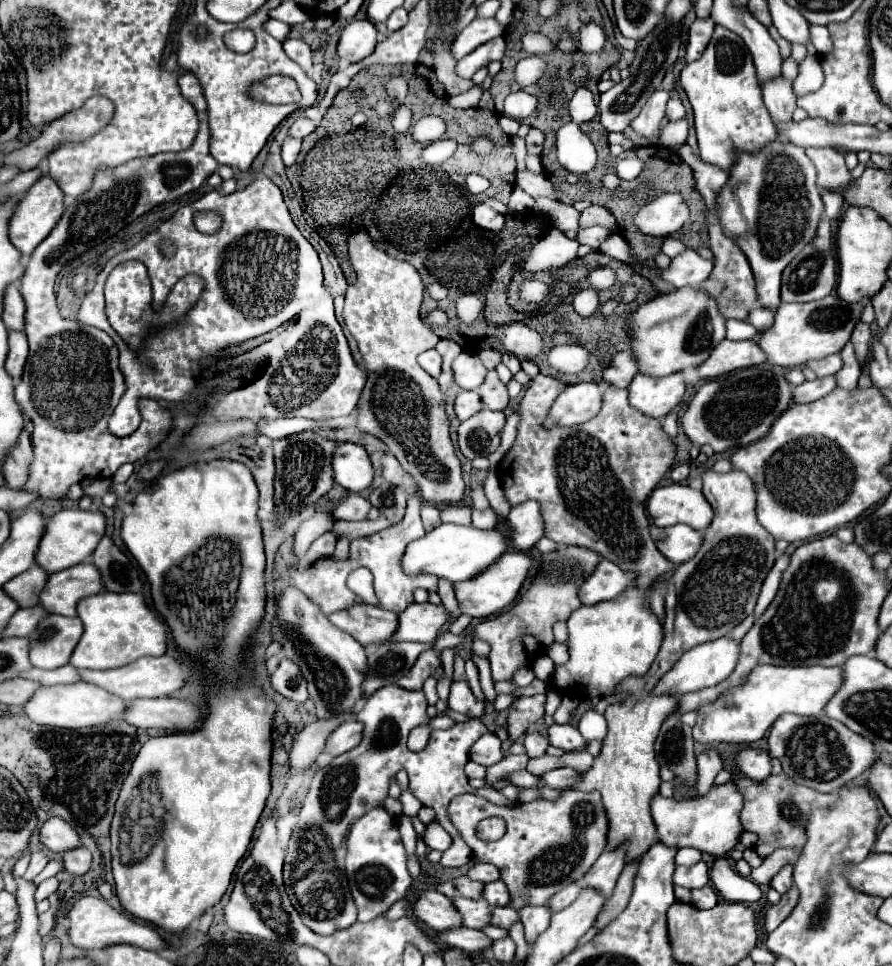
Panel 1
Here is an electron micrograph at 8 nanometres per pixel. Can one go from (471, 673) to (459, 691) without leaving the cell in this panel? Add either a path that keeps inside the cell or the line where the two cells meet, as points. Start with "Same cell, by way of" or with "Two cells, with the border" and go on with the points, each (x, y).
Two cells, with the border (465, 680), (467, 680), (468, 685), (470, 686), (472, 693), (474, 694), (474, 697), (478, 701), (485, 701)

